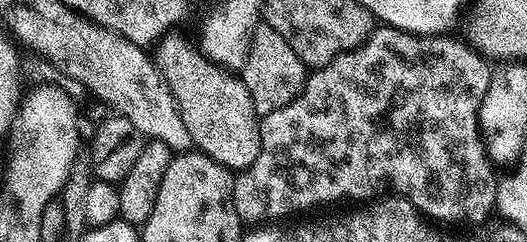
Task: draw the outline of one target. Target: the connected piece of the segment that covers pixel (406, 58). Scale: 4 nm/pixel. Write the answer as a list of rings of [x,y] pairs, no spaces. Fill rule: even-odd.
[[[381,24],[374,29],[362,46],[335,56],[335,60],[331,60],[325,66],[316,67],[306,77],[301,95],[294,102],[279,108],[279,112],[271,112],[260,119],[261,147],[259,156],[255,156],[255,164],[240,171],[233,179],[234,214],[245,224],[273,224],[276,223],[273,222],[276,218],[285,218],[288,214],[301,214],[304,210],[313,210],[316,206],[327,205],[328,202],[341,202],[344,198],[350,198],[351,201],[357,202],[353,204],[361,204],[369,199],[377,200],[382,196],[393,195],[405,198],[426,219],[436,220],[438,223],[481,222],[489,213],[492,215],[497,205],[499,178],[498,175],[493,175],[494,163],[489,161],[489,155],[485,153],[479,115],[483,96],[487,96],[487,88],[491,84],[494,71],[489,70],[490,63],[478,54],[468,41],[462,40],[460,37],[458,37],[459,39],[449,37],[453,36],[408,34],[406,30],[397,30],[393,26]]]

